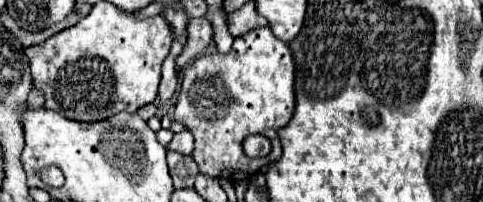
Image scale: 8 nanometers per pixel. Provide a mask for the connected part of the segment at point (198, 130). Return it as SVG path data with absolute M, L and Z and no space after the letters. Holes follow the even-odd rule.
M258 27L252 33L236 37L230 53L202 55L184 69L174 121L182 123L194 135L192 157L202 175L242 181L280 159L282 147L276 131L290 121L294 105L292 51L268 27ZM254 133L270 139L270 155L252 159L244 153L242 141Z

